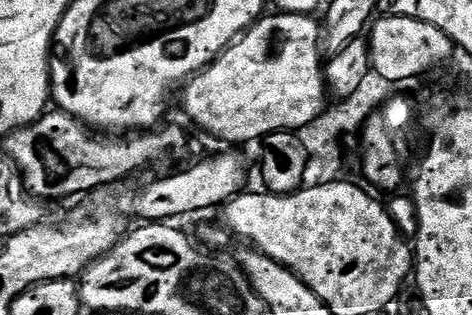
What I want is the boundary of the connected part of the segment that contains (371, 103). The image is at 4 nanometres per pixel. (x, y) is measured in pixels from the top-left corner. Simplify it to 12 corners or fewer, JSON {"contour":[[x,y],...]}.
{"contour":[[367,72],[349,99],[299,129],[304,188],[340,180],[341,137],[390,100],[393,83]]}

